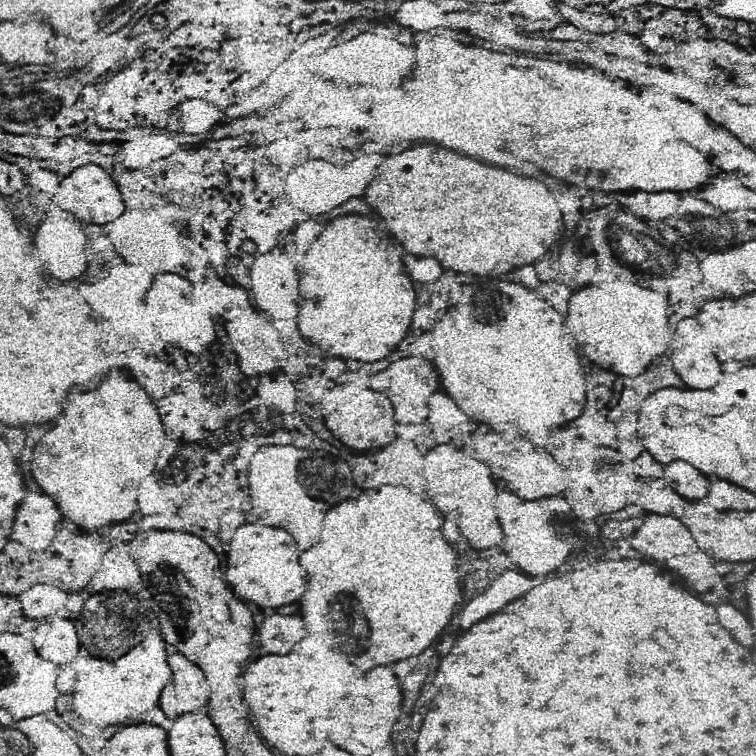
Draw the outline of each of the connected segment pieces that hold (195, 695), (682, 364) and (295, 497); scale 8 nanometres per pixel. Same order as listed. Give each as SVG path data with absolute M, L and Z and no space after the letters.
M180 654L170 656L168 666L172 682L160 694L158 708L172 720L182 714L202 710L210 696L204 672Z
M682 320L672 338L672 364L688 388L714 388L724 372L696 320Z
M266 446L254 454L248 468L248 500L262 526L284 528L296 540L300 552L320 540L324 516L354 496L350 466L328 452L302 450L296 446Z

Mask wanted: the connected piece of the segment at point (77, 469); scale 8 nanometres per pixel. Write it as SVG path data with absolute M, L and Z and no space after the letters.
M116 370L98 390L68 396L62 402L60 416L56 428L44 435L31 460L30 472L40 494L48 496L60 514L82 532L98 532L106 524L128 520L136 512L136 490L152 472L164 446L164 426L150 396L128 372Z

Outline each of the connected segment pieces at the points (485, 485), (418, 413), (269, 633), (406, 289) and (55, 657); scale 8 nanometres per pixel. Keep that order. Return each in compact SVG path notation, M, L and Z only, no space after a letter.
M436 446L424 458L422 476L430 500L444 514L446 520L454 522L460 528L460 532L468 538L468 542L476 550L486 550L502 544L502 528L498 522L498 506L496 506L498 488L494 484L494 476L488 466L468 460L462 452L454 448Z
M420 358L396 360L384 372L378 372L372 380L368 380L368 386L372 390L386 390L388 400L396 410L398 424L424 424L428 420L428 398L430 394L434 394L436 384L438 376L434 368L428 362L422 362Z
M275 613L264 620L258 631L258 640L268 654L284 654L306 636L306 624L299 615Z
M344 214L332 220L318 240L302 258L298 286L298 326L322 352L360 362L378 362L386 358L404 338L412 324L416 292L412 280L404 274L400 258L388 236L376 226L374 218L360 214Z
M50 618L30 634L30 644L42 660L50 660L56 666L68 666L76 658L76 632L72 620Z

